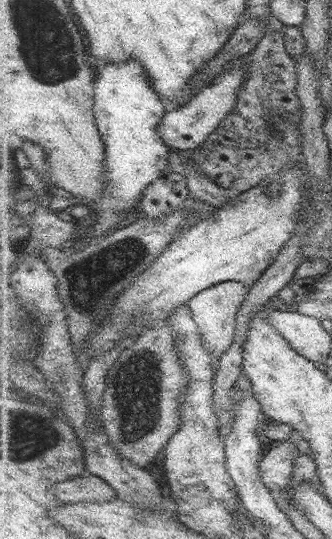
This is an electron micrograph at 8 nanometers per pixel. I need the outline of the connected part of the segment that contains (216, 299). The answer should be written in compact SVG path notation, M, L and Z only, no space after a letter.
M231 280L206 288L189 302L204 341L216 356L216 364L219 364L222 354L225 354L234 345L237 332L239 332L238 318L243 304L250 295L250 289L251 287L244 282Z

